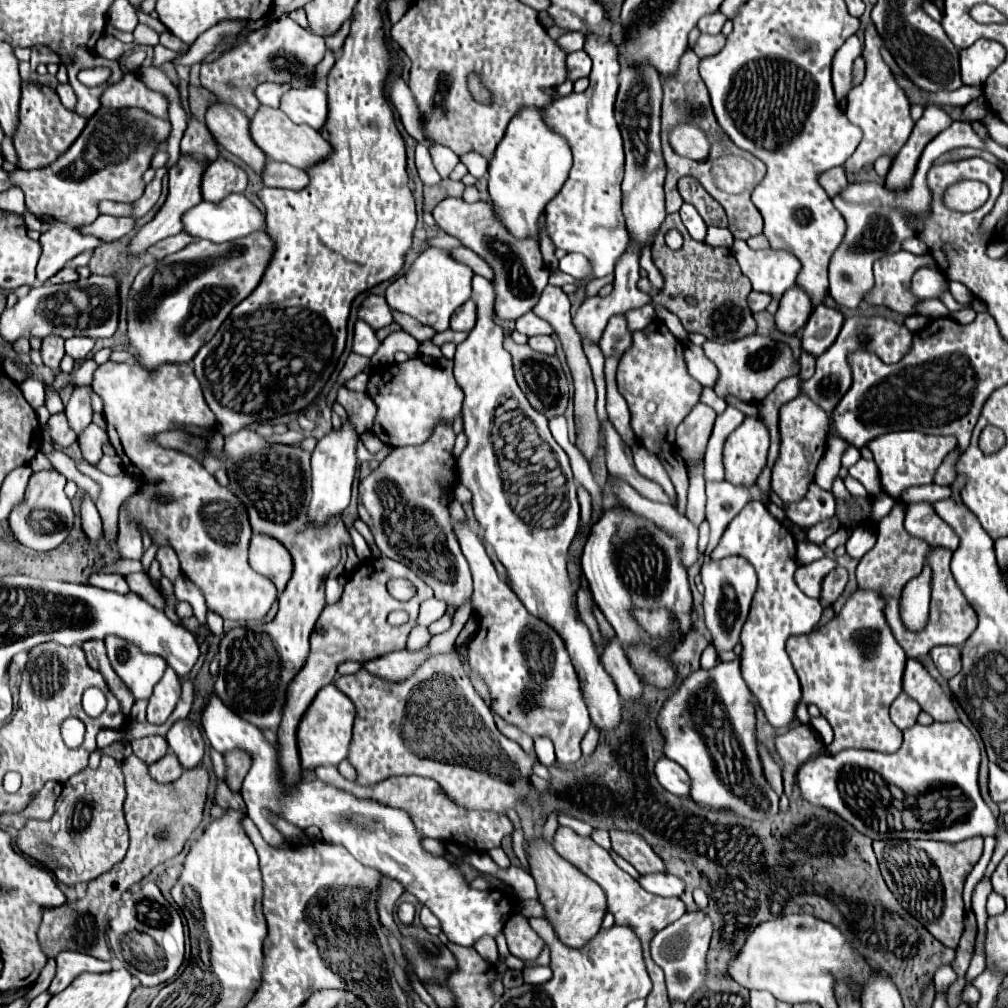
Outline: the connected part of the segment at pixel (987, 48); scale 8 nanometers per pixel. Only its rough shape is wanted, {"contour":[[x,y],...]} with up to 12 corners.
{"contour":[[980,39],[960,51],[962,83],[982,85],[1004,47]]}

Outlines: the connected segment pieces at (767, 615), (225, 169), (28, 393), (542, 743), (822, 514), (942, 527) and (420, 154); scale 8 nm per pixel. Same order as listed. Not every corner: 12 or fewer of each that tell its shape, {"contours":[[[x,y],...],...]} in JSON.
{"contours":[[[750,501],[712,559],[758,575],[742,677],[774,727],[802,699],[784,649],[822,617],[796,581],[796,539]],[[218,157],[202,175],[204,201],[244,193],[248,175]],[[30,377],[20,383],[26,401],[34,409],[44,403],[42,381]],[[534,737],[542,765],[552,765],[554,745],[548,737]],[[812,483],[802,501],[786,505],[790,523],[810,529],[834,517],[834,495]],[[910,503],[904,529],[932,547],[956,547],[932,503]],[[416,145],[416,169],[424,185],[442,179],[434,169],[428,147]]]}

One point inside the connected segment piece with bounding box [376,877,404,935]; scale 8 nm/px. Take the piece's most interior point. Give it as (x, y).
(388, 890)

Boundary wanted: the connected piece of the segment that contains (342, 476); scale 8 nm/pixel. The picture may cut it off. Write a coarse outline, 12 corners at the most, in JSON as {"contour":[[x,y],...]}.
{"contour":[[342,421],[312,453],[310,521],[350,503],[358,433]]}

